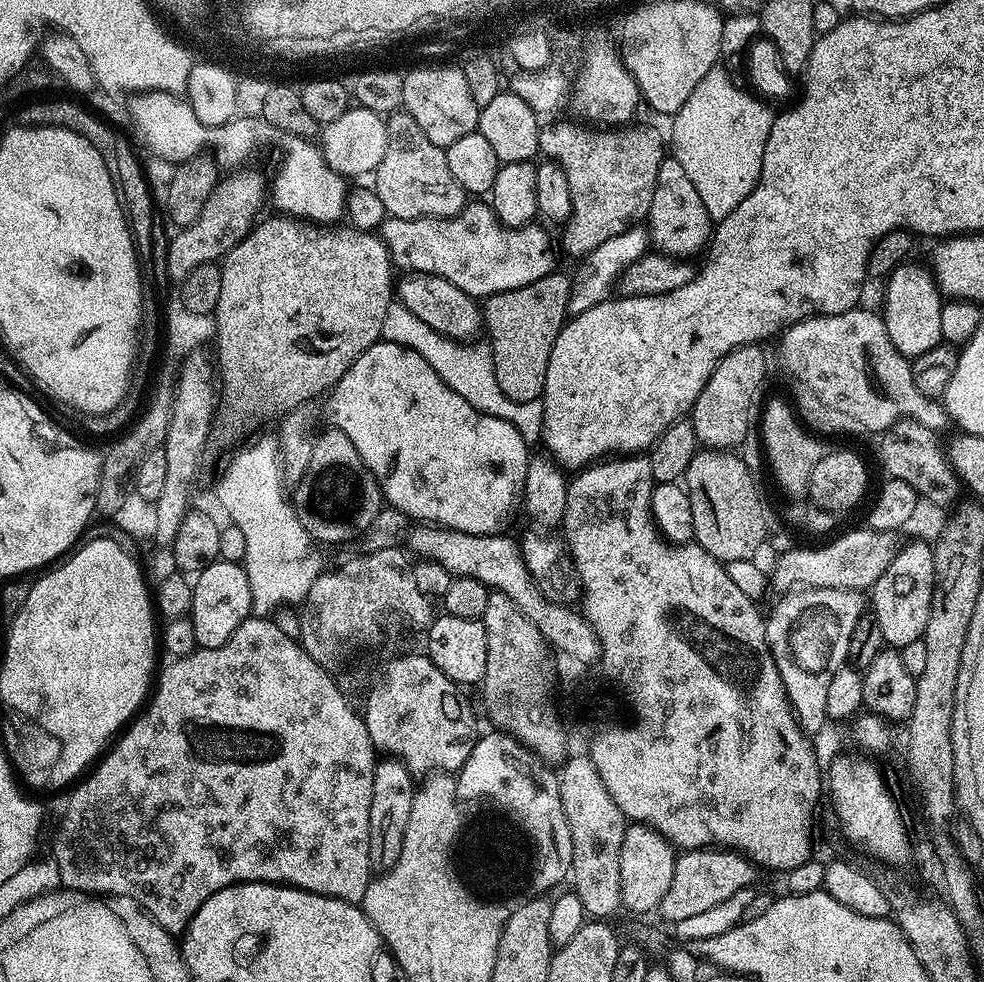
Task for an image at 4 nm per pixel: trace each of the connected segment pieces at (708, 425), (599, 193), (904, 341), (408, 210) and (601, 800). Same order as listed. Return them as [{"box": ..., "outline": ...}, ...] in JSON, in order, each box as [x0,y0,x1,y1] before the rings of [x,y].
[{"box":[690,344,768,450],"outline":[[[745,344],[726,354],[710,374],[702,394],[692,404],[690,423],[694,426],[697,445],[708,450],[736,450],[748,436],[748,423],[753,423],[752,407],[756,395],[764,388],[768,364],[764,361],[763,347]]]},{"box":[540,120,666,254],"outline":[[[568,120],[561,124],[545,123],[540,129],[540,152],[548,155],[545,157],[549,161],[559,164],[562,174],[566,174],[566,182],[570,186],[572,215],[563,225],[564,240],[570,247],[577,248],[577,253],[583,254],[594,250],[594,246],[602,246],[602,242],[614,238],[614,234],[622,234],[627,228],[639,225],[647,217],[654,202],[658,170],[666,158],[666,136],[656,128],[593,130],[576,124],[571,124]]]},{"box":[882,263,942,358],"outline":[[[912,263],[898,265],[892,275],[887,277],[888,293],[884,296],[884,308],[882,307],[890,342],[894,342],[897,350],[909,358],[926,354],[926,350],[934,350],[942,344],[942,293],[932,274],[925,267],[922,269]]]},{"box":[374,110,466,218],"outline":[[[397,110],[386,120],[386,152],[382,154],[382,162],[378,162],[374,173],[374,189],[382,200],[388,216],[394,218],[426,218],[427,216],[456,216],[466,203],[466,193],[454,174],[450,174],[450,165],[446,163],[444,149],[440,148],[426,134],[422,134],[422,126],[414,122],[409,112]]]},{"box":[558,755,626,918],"outline":[[[569,755],[558,772],[562,810],[570,826],[572,839],[572,871],[570,888],[582,902],[585,913],[592,918],[612,918],[621,911],[618,854],[622,854],[622,838],[626,818],[594,770],[591,755]]]}]

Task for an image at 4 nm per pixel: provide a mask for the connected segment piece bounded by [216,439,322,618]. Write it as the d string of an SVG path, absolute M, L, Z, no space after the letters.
M271 439L264 440L238 453L216 488L221 506L244 539L242 563L250 578L252 616L265 618L283 604L299 605L322 571L312 537L297 518L289 497L284 497L279 462L277 445Z

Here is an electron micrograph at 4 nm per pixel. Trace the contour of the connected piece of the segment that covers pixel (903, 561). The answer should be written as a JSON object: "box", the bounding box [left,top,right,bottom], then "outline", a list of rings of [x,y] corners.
{"box":[870,544,934,650],"outline":[[[908,544],[886,566],[886,574],[870,589],[870,612],[876,617],[882,638],[889,649],[899,650],[910,646],[910,642],[921,639],[930,618],[930,606],[934,598],[934,554],[933,545]]]}

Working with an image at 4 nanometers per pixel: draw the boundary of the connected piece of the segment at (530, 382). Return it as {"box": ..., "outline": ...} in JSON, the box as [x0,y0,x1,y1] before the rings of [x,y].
{"box":[482,274,572,402],"outline":[[[553,274],[551,276],[543,276],[538,278],[538,282],[533,284],[527,284],[521,288],[515,288],[514,290],[506,290],[505,292],[499,292],[493,296],[487,297],[482,304],[482,320],[486,325],[486,332],[488,328],[487,343],[490,345],[490,349],[493,356],[494,375],[498,378],[498,385],[502,386],[502,392],[506,394],[507,398],[513,399],[514,402],[534,402],[541,399],[544,395],[544,383],[546,382],[546,366],[550,366],[550,350],[554,350],[554,342],[558,338],[558,334],[564,328],[566,321],[569,319],[568,314],[568,298],[570,296],[570,286],[572,285],[571,279],[567,275],[559,276],[559,274]]]}

